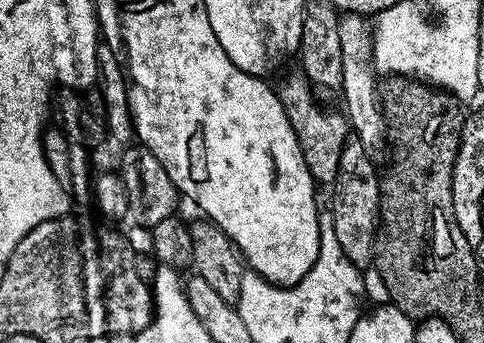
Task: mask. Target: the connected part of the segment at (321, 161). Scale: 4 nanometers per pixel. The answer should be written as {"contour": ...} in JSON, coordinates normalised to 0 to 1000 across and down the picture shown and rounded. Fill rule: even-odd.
{"contour":[[[610,213],[589,236],[581,254],[574,254],[574,274],[591,341],[616,399],[616,423],[628,449],[632,481],[640,493],[647,525],[655,536],[684,539],[694,528],[698,504],[698,469],[702,452],[711,443],[711,420],[723,402],[723,362],[700,321],[678,324],[676,309],[663,306],[653,280],[645,271],[645,254],[626,216]]]}

